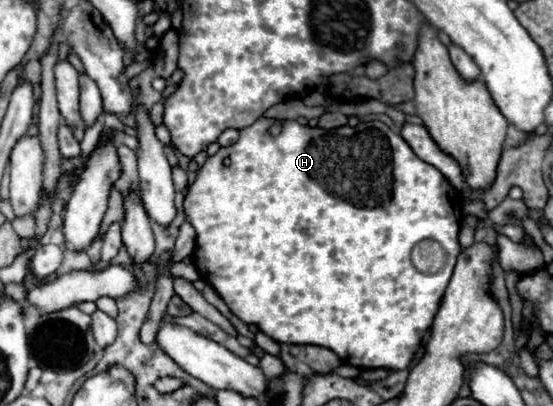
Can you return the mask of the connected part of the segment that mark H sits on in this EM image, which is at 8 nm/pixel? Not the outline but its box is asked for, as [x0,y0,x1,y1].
[185,118,463,370]

